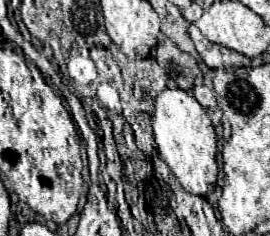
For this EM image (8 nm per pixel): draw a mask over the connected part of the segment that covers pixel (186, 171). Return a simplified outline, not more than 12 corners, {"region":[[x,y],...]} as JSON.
{"region":[[191,90],[155,98],[153,134],[179,184],[217,182],[217,136]]}

